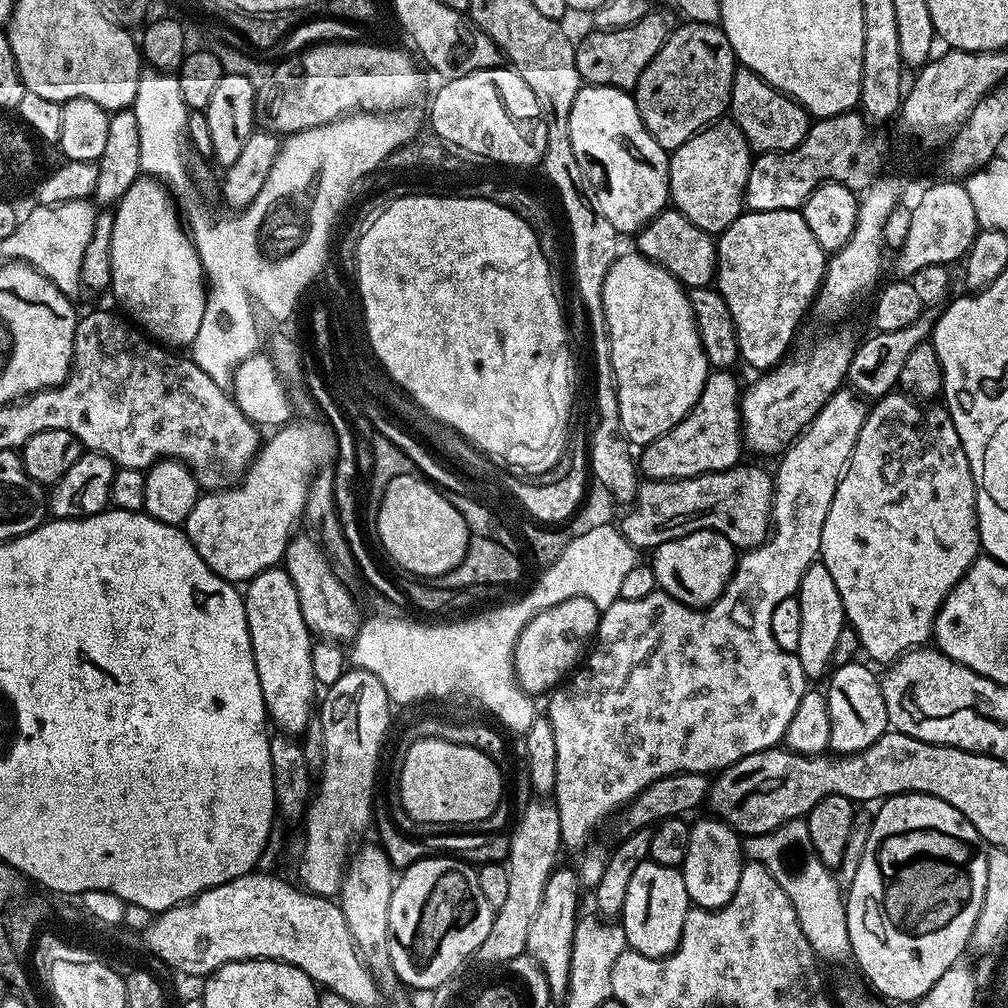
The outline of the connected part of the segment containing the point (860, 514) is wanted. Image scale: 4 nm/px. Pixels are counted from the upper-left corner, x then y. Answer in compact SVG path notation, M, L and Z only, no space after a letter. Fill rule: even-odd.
M893 390L886 396L879 397L875 401L876 404L871 409L867 409L864 417L864 425L860 427L858 434L858 442L854 442L854 450L852 457L848 459L847 466L844 467L844 472L840 476L838 482L838 490L834 490L834 502L830 502L830 514L826 514L826 526L822 526L822 546L820 547L819 559L826 566L826 570L830 570L830 574L834 578L834 586L838 586L838 594L842 594L842 606L844 607L845 621L856 631L856 636L860 639L860 644L864 647L864 652L869 656L869 661L877 660L880 666L887 666L896 660L898 657L903 656L905 652L911 652L917 646L924 646L933 639L934 629L936 627L936 615L942 606L942 602L950 594L950 590L955 586L962 577L966 574L966 570L972 565L973 560L976 559L978 553L981 551L980 547L980 527L976 525L976 487L974 486L974 478L970 470L970 462L966 458L966 450L962 450L962 442L958 438L958 430L954 430L954 422L950 418L947 407L941 406L936 402L921 403L921 401L905 394L900 390Z

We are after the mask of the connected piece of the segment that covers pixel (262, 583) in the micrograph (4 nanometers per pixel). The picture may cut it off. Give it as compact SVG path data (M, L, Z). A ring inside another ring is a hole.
M283 567L268 568L265 572L259 572L253 580L247 581L243 598L244 609L248 615L248 629L252 639L252 653L258 670L258 682L262 686L262 698L267 719L271 723L273 720L280 727L277 729L281 733L299 737L307 729L309 720L313 719L314 705L318 700L318 692L316 696L318 685L314 678L314 666L312 665L314 637L302 618L294 582Z

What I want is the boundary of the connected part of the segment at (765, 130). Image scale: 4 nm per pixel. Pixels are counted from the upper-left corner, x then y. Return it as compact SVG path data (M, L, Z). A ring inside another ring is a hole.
M737 67L732 79L732 93L728 99L730 119L742 130L753 153L794 150L806 138L810 127L808 111L785 92L773 88L754 70Z

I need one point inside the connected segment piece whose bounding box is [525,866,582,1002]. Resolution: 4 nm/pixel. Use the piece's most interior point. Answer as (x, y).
(549, 942)

